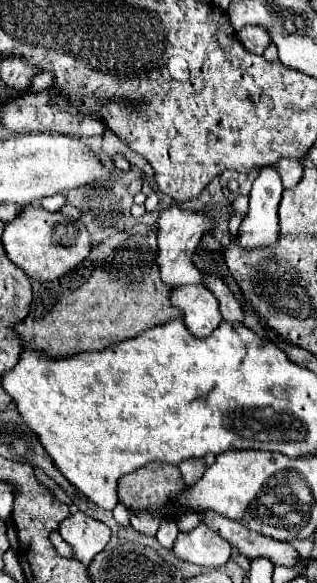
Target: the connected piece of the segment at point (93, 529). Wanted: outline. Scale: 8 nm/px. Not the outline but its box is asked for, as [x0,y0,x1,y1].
[59,512,111,564]

